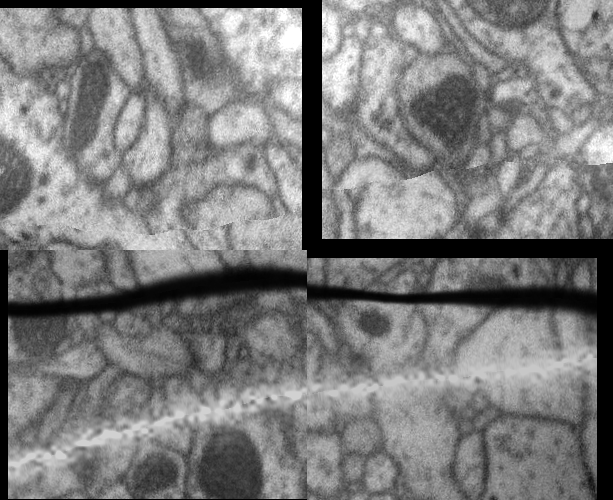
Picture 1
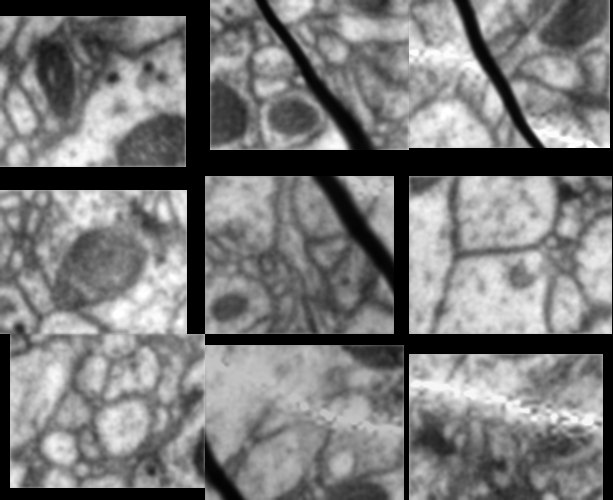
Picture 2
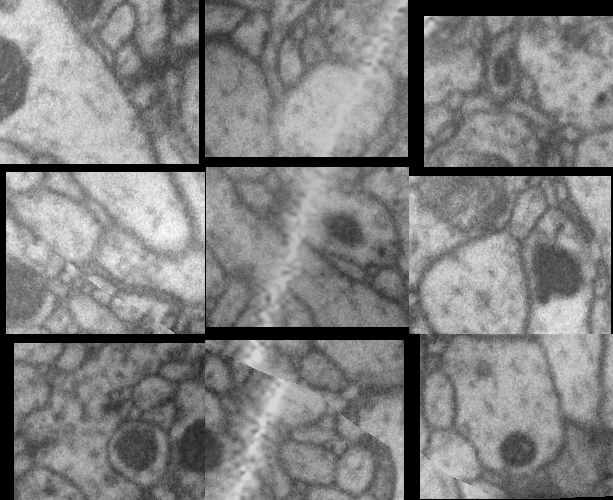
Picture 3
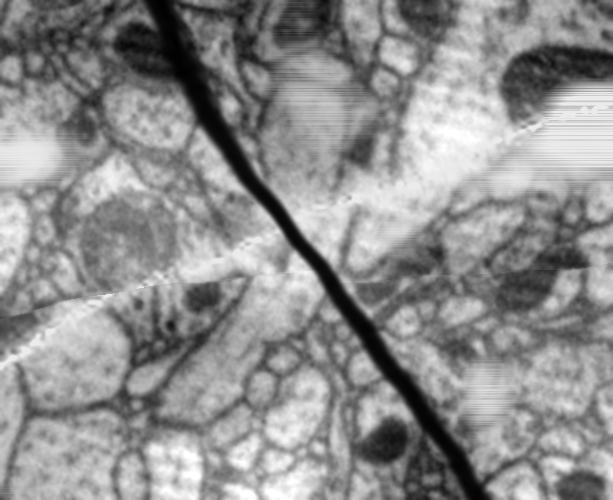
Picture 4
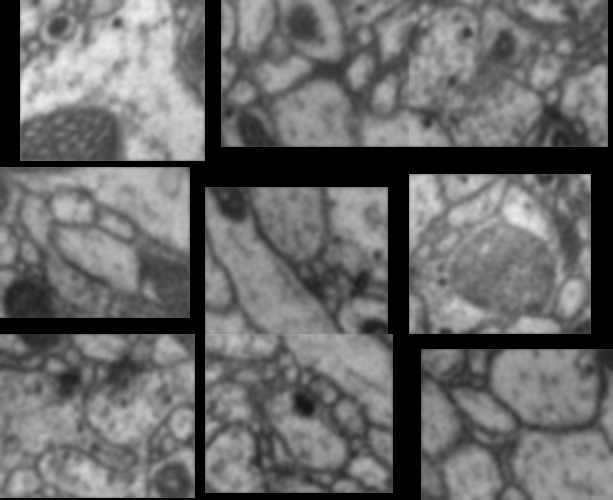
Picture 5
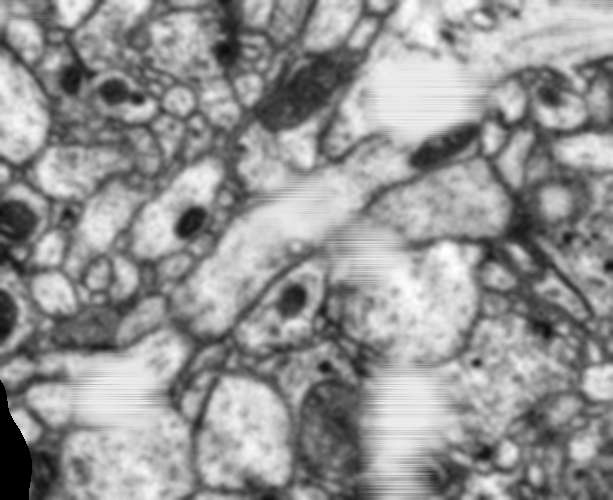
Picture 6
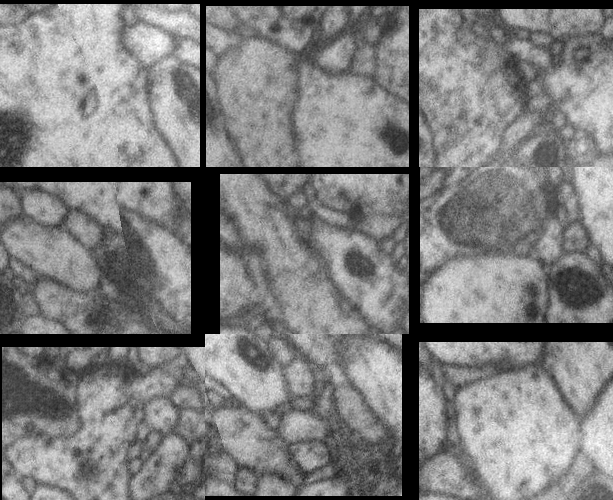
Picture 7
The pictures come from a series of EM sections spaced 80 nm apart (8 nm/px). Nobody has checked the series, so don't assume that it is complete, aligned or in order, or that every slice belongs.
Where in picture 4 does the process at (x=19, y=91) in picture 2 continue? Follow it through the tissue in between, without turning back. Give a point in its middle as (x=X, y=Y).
(x=403, y=58)

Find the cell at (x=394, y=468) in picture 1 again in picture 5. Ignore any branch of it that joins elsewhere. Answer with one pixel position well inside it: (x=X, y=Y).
(x=372, y=474)

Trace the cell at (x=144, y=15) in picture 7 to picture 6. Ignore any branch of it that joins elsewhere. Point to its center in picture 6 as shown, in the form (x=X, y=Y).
(x=509, y=161)

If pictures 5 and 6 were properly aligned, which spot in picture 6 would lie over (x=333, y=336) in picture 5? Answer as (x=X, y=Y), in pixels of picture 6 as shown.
(x=256, y=259)

